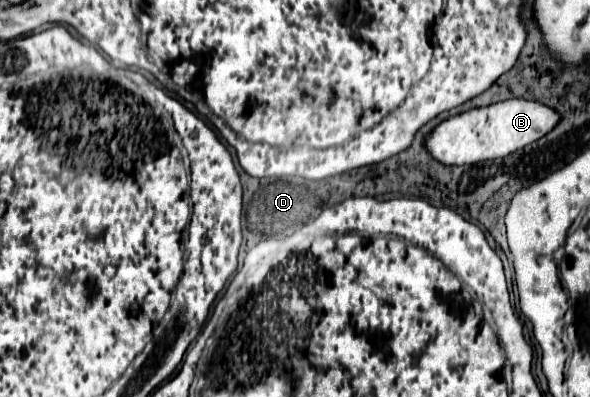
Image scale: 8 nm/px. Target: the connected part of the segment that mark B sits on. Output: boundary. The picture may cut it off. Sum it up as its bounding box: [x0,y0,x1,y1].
[426,99,562,165]

